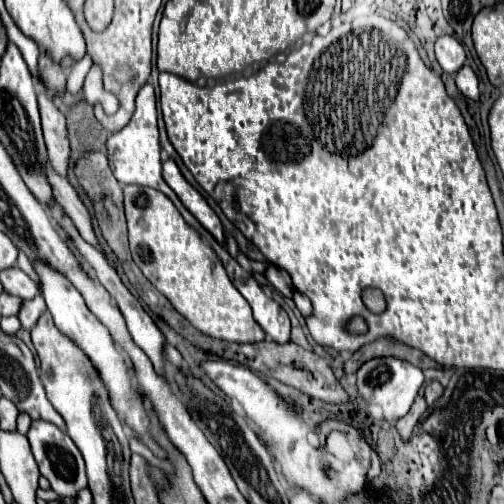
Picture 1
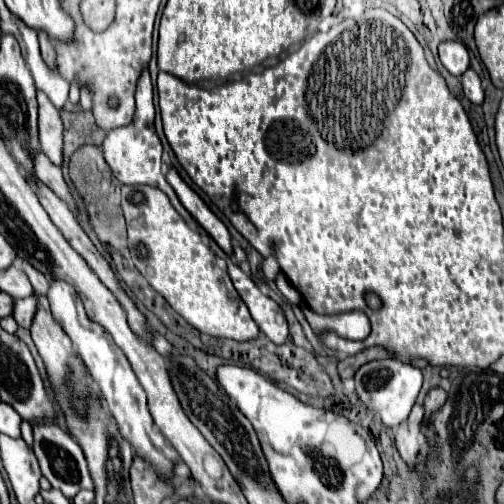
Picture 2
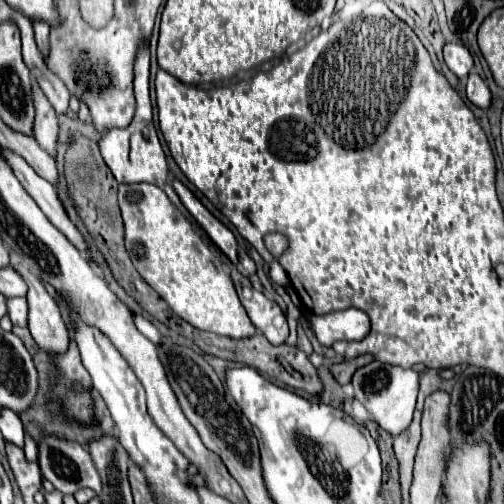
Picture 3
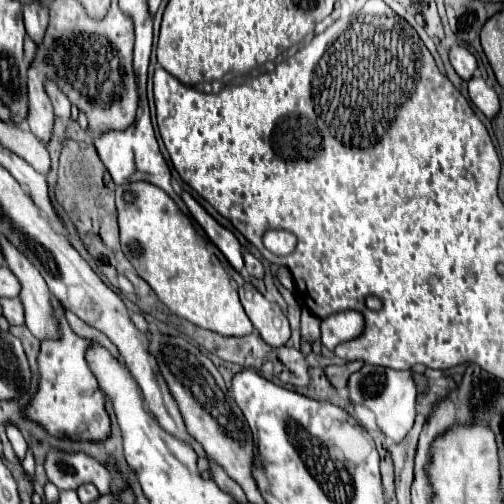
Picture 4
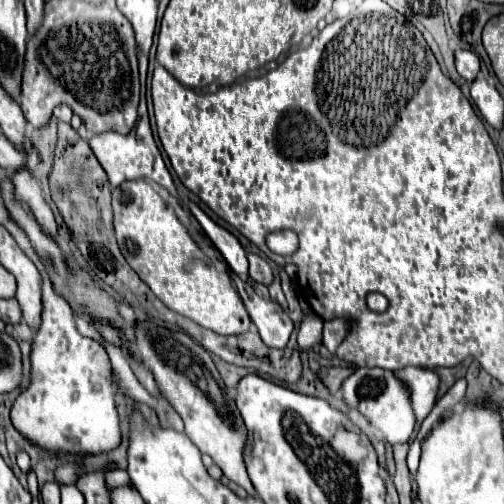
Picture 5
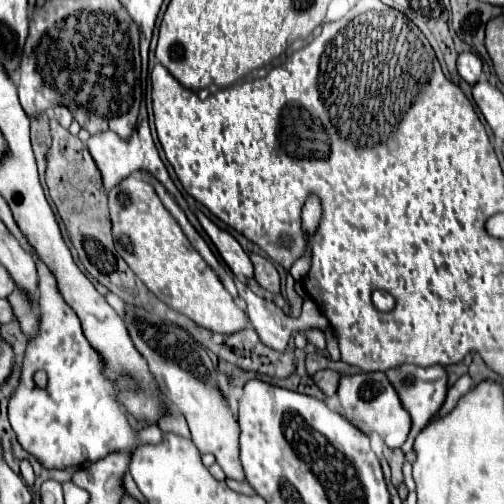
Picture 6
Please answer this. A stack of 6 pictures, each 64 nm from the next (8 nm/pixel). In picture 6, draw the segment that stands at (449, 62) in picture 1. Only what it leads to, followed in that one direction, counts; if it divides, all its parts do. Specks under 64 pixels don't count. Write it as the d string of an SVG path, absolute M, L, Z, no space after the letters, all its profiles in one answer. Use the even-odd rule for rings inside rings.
M464 52L458 58L458 72L460 76L468 82L468 84L476 84L482 76L482 62L476 54L472 52Z

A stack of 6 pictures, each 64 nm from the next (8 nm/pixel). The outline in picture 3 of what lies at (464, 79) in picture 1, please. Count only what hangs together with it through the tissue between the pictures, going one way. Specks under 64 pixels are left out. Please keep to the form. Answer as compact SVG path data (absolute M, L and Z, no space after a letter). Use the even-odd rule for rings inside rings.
M470 72L470 76L468 76L466 94L468 94L468 100L472 104L476 104L478 108L482 108L482 110L488 110L490 104L492 104L490 88L484 84L484 80L476 72Z

